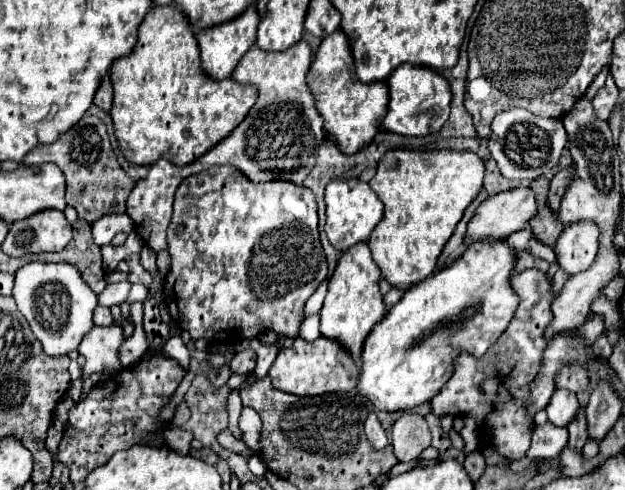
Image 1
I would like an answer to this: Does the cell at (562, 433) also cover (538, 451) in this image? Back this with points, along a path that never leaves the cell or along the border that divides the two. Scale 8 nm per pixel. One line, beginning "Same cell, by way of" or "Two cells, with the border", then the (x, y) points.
Same cell, by way of (542, 449)

